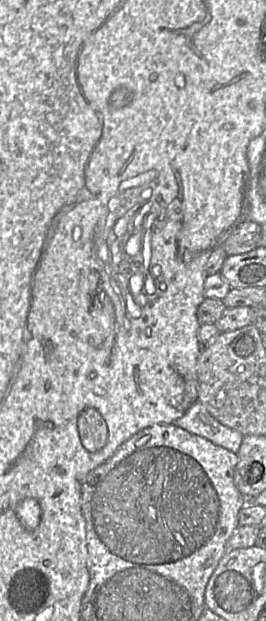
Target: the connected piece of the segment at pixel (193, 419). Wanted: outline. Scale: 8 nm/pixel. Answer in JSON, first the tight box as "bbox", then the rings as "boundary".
{"bbox":[173,401,244,454],"boundary":[[[196,401],[185,414],[173,422],[186,431],[204,437],[214,443],[237,454],[244,436],[216,420],[206,407]]]}

